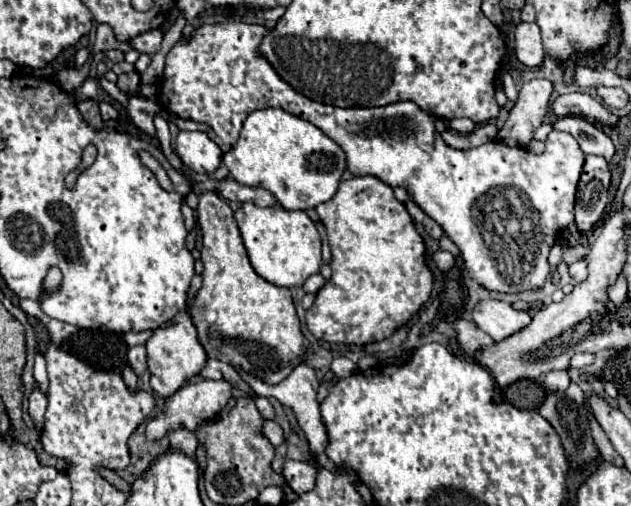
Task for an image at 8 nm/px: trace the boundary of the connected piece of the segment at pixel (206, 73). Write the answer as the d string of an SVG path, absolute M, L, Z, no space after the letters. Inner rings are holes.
M236 23L234 27L216 27L202 25L192 31L190 37L182 37L166 55L164 77L160 83L160 93L156 101L168 111L176 113L182 119L192 119L196 123L208 125L208 137L228 153L238 141L244 119L262 107L280 107L312 125L316 125L324 135L336 141L344 153L348 169L354 175L374 175L388 183L390 187L404 187L408 195L436 221L442 225L444 233L460 247L464 265L470 277L490 291L518 293L526 289L540 289L550 271L548 251L554 245L554 239L566 223L572 221L576 185L584 167L584 153L580 151L578 141L560 131L550 131L546 137L546 149L540 155L530 153L524 147L510 147L502 141L488 141L476 149L458 151L448 147L440 133L434 127L434 117L416 107L412 101L400 101L386 107L352 107L340 109L334 105L314 103L296 89L292 89L270 65L266 57L258 53L258 45L268 35L264 25ZM484 195L484 207L488 207L488 243L482 237L482 227L478 219L484 219L478 213L480 199Z

